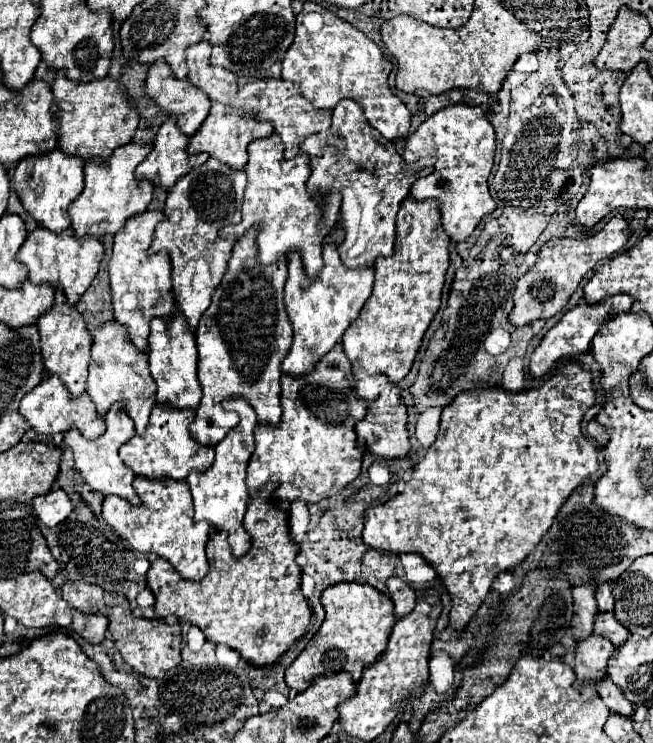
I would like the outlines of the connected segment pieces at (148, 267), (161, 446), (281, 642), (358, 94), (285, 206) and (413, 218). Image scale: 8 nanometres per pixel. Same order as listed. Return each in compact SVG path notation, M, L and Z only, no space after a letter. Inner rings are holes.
M146 211L126 221L126 225L114 235L112 257L108 261L108 277L112 291L112 309L114 321L126 327L128 339L140 351L148 351L148 333L150 321L154 317L170 323L174 317L174 297L172 297L172 279L170 279L170 259L168 253L148 253L148 247L154 239L156 225L164 221L162 211Z
M156 405L150 415L150 423L142 437L132 437L128 443L120 447L120 459L128 469L138 477L146 477L152 481L174 479L184 481L190 471L206 471L214 463L214 447L200 447L192 441L188 427L194 421L194 411L178 411Z
M264 485L264 489L254 493L250 503L248 503L246 531L252 537L252 547L240 559L232 557L226 535L224 533L214 533L210 537L208 545L206 545L210 571L200 583L186 581L186 579L178 577L174 567L162 557L152 559L152 565L146 573L148 589L156 597L154 613L156 613L158 619L166 619L168 615L174 615L180 623L188 621L190 625L200 627L210 643L228 645L230 649L238 651L248 663L252 663L256 667L276 663L276 659L296 639L300 639L306 633L306 627L308 627L310 615L312 615L312 611L308 607L308 601L304 599L304 595L300 591L300 567L294 561L296 555L298 555L298 547L296 547L294 541L290 541L290 535L288 535L288 515L284 511L276 509L276 505L270 501L272 491L274 491L274 485Z
M307 1L304 3L300 15L296 17L296 37L294 37L294 43L290 45L290 49L286 51L286 57L282 61L281 76L278 79L298 81L302 95L316 109L332 111L338 105L338 101L342 101L342 99L352 99L352 101L360 103L368 123L374 129L378 129L382 133L382 137L386 137L388 141L394 141L408 133L410 113L408 113L408 107L396 95L392 95L392 91L388 87L390 71L392 71L392 63L382 55L380 47L374 41L370 41L364 33L354 29L350 23L338 19L328 9L312 1Z
M274 133L270 137L264 137L264 139L258 139L254 143L248 145L248 165L246 165L246 175L248 175L248 185L246 185L246 191L244 191L244 199L242 199L242 221L238 225L228 225L220 231L220 239L226 239L226 237L234 237L236 241L242 239L250 229L258 229L256 231L256 247L258 247L258 263L260 265L272 265L276 263L278 259L286 259L292 251L296 251L302 259L302 265L304 265L304 271L310 279L314 279L318 275L318 271L322 269L322 241L324 241L324 235L332 229L332 225L335 225L339 219L340 213L340 193L332 193L328 197L328 201L324 206L319 206L306 191L306 181L310 177L310 165L308 165L308 157L306 155L296 155L292 159L284 159L282 157L284 153L284 143L282 139ZM324 217L326 219L326 229L318 229L318 219Z
M406 197L400 205L398 211L398 221L396 221L396 247L394 247L394 255L392 257L380 257L374 263L374 287L372 287L372 295L366 301L366 305L362 307L362 313L358 317L358 321L346 329L344 337L342 337L342 347L346 357L352 363L352 373L360 373L360 369L368 375L386 375L386 379L390 383L400 383L412 363L414 357L420 349L422 337L434 317L434 313L440 307L440 295L442 295L442 287L444 287L444 275L448 269L448 245L450 239L442 229L440 223L440 211L438 211L438 201L436 199L426 199L426 201L416 201L412 197Z

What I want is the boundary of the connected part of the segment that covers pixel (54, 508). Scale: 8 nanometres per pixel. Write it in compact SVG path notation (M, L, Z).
M54 489L34 499L34 513L46 527L56 527L72 511L72 503L62 489Z

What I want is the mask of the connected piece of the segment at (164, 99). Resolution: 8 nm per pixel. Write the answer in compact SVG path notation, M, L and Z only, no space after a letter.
M156 61L150 65L148 69L148 77L144 83L144 93L148 99L152 99L160 111L164 111L168 117L176 119L176 125L180 127L182 133L186 133L188 137L192 137L200 125L204 123L208 111L210 111L210 99L208 95L204 95L200 89L196 89L188 79L176 79L170 73L170 67L164 61Z

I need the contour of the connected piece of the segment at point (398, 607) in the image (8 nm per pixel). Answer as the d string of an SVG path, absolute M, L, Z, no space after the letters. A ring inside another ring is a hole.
M400 577L388 579L386 585L388 585L388 595L394 601L396 617L400 619L400 617L408 615L414 609L414 605L416 605L416 595L414 595L412 587L406 581L402 581Z

